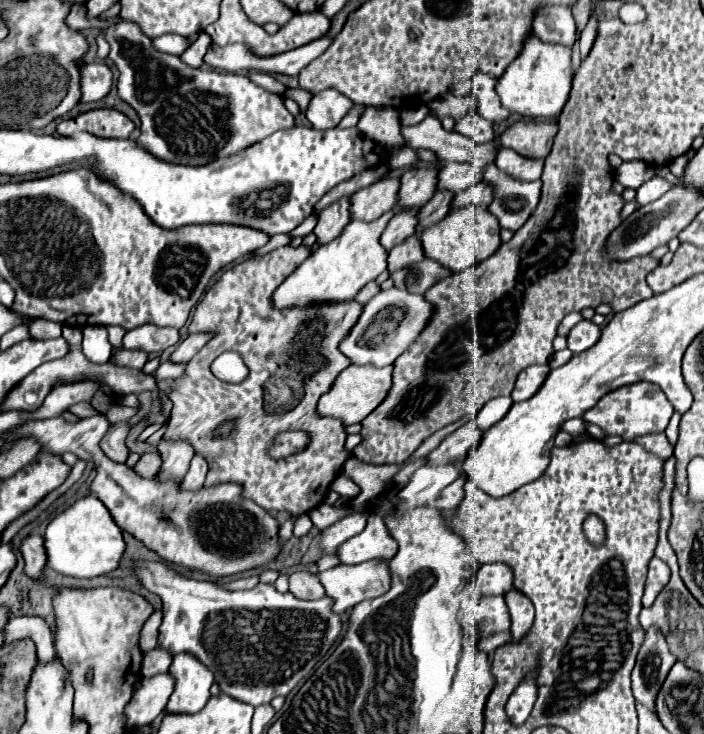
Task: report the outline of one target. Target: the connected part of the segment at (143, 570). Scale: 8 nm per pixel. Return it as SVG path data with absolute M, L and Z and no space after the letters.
M140 560L134 562L134 574L138 580L154 594L162 598L164 620L160 626L158 648L168 650L172 656L180 652L194 654L212 672L220 690L246 704L260 706L270 704L276 696L288 696L294 686L312 676L316 664L324 658L330 646L342 632L342 616L332 612L332 598L324 596L320 600L300 600L290 592L278 592L274 584L256 584L252 590L224 590L214 582L202 582L184 578L164 560Z

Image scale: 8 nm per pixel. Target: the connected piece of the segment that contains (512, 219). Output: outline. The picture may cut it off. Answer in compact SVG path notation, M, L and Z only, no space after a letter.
M490 162L484 166L484 182L494 192L494 200L488 210L498 218L500 226L510 228L514 232L522 228L542 196L542 180L514 180L500 172L494 162Z

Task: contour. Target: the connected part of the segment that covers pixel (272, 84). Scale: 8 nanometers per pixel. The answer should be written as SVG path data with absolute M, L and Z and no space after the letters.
M252 72L248 74L250 80L252 80L255 84L273 92L276 94L284 93L287 88L282 83L278 82L274 77L272 77L268 73L264 72Z

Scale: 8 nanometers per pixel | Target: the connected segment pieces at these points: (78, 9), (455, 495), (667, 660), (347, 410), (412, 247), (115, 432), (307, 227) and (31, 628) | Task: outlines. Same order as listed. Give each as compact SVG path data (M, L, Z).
M74 4L66 16L66 22L72 30L86 30L86 28L106 28L112 20L108 22L100 22L98 18L92 18L92 20L86 20L86 10L84 6L78 6Z
M460 474L452 484L448 484L440 492L440 498L436 502L432 502L432 508L438 508L438 510L454 510L460 504L460 500L464 498L464 482L466 482L466 476Z
M646 630L646 640L638 652L638 660L632 670L632 694L636 702L644 704L654 716L658 716L654 706L656 696L674 662L676 658L670 654L660 630Z
M370 364L368 366L348 366L344 372L340 372L330 392L326 392L318 400L316 410L320 416L342 420L344 426L358 424L384 400L390 386L392 386L392 366L384 366L384 368L374 368Z
M410 236L402 244L398 244L396 248L390 250L390 254L388 254L388 272L408 268L408 264L416 264L420 260L424 260L422 244L416 236Z
M112 424L100 442L100 448L104 450L104 454L114 462L126 462L128 458L128 448L124 444L128 430L130 430L130 424L124 424L124 426Z
M312 214L312 216L310 216L306 222L302 222L302 224L300 224L296 230L292 230L288 236L290 236L290 238L298 238L298 236L300 236L300 238L304 238L306 234L310 234L310 232L314 230L316 222L318 222L318 218Z
M16 616L8 618L4 628L4 644L10 644L20 638L32 638L38 648L38 660L52 660L54 650L54 634L50 624L38 616Z

